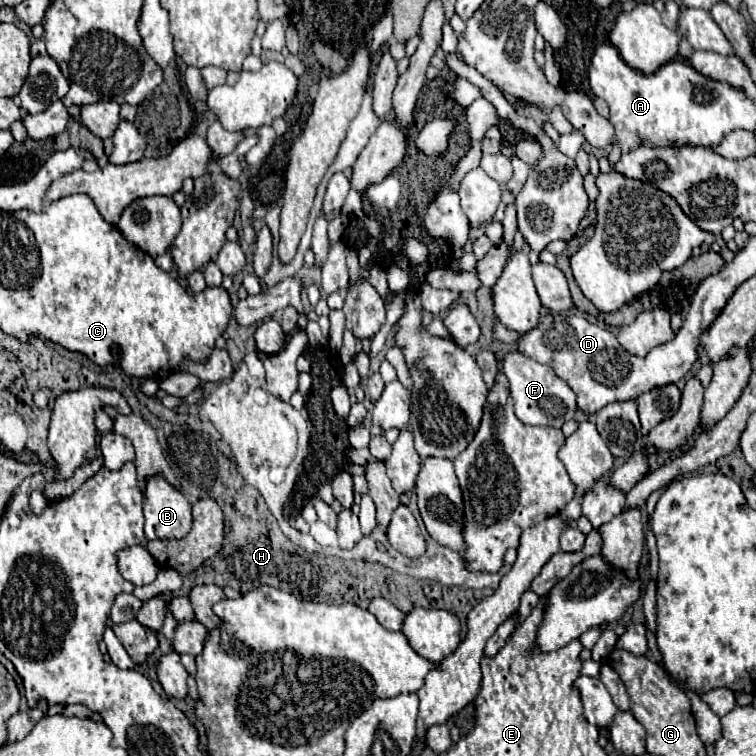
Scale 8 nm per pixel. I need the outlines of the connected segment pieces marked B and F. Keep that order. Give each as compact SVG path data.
M162 474L146 480L144 530L148 540L184 538L192 528L192 508L182 492L170 486Z
M510 350L502 358L502 372L506 374L506 378L510 382L510 394L514 400L516 416L524 424L562 428L564 422L572 420L572 416L576 412L576 396L568 388L568 384L564 384L564 380L560 380L552 372L552 368L548 368L546 364L540 364L516 350Z

